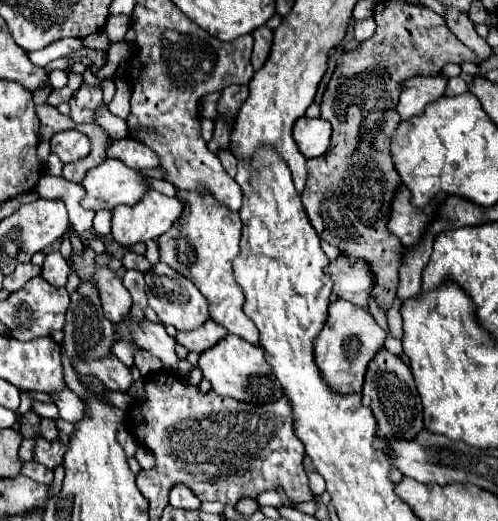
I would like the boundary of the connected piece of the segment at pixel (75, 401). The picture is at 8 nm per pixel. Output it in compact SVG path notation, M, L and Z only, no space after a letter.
M69 388L63 390L63 394L51 394L59 408L59 416L67 422L75 422L75 418L83 416L83 402L77 394L73 394Z

